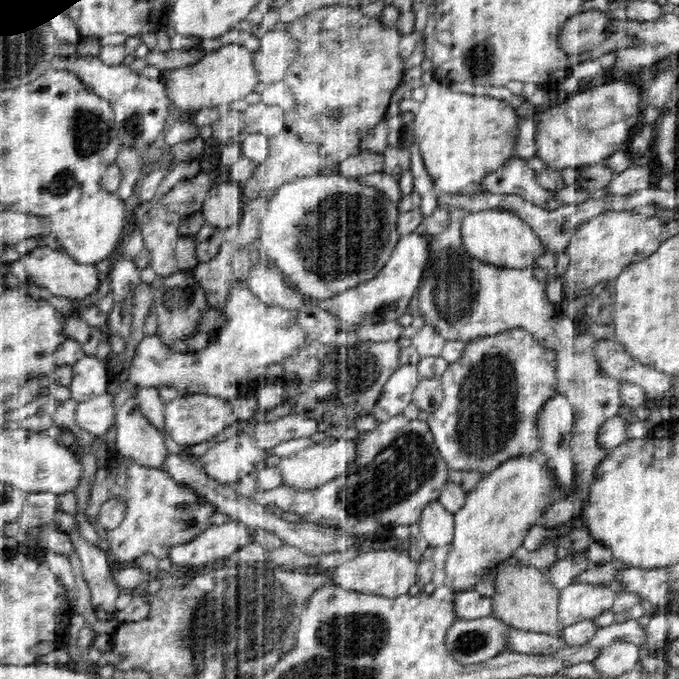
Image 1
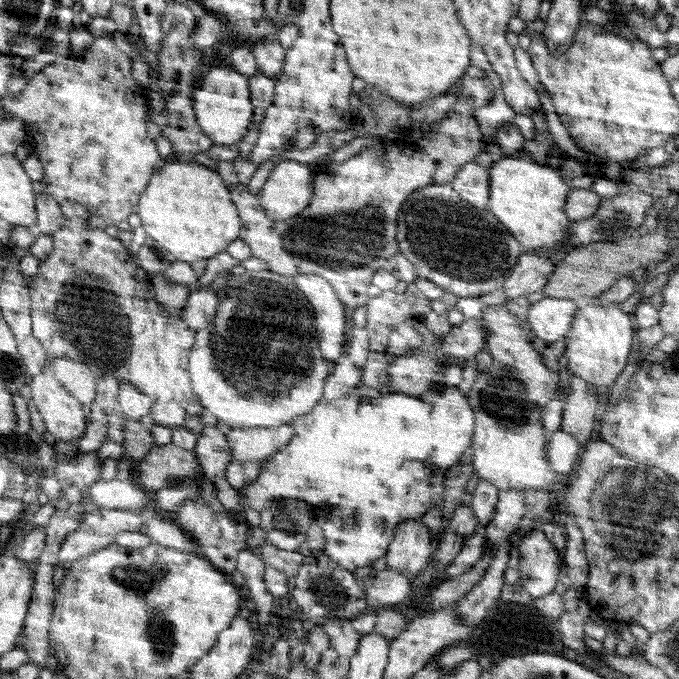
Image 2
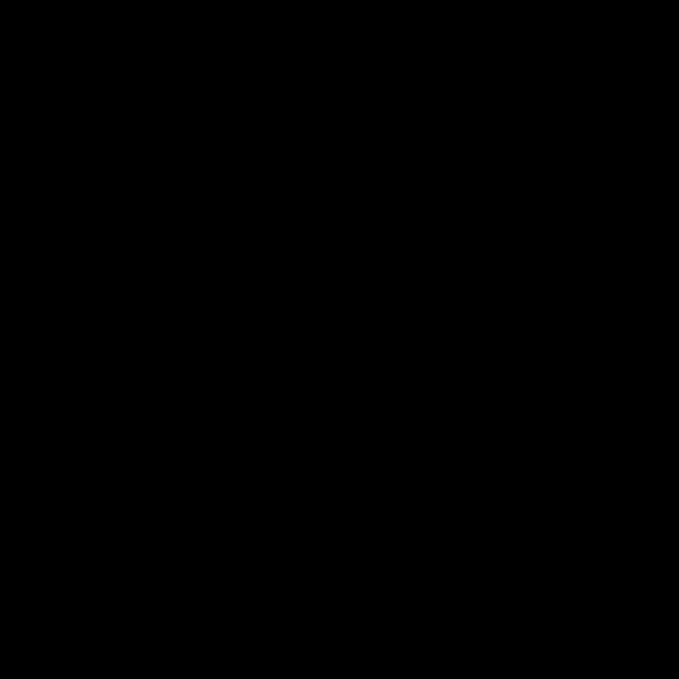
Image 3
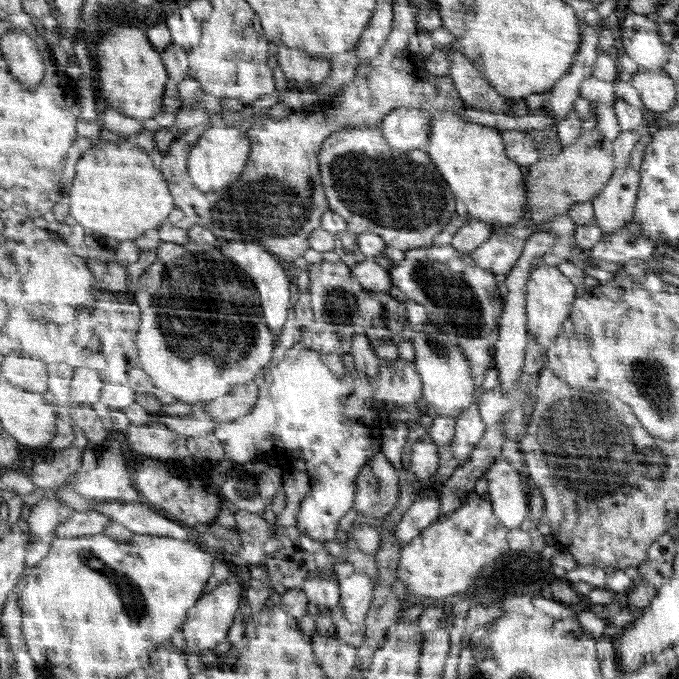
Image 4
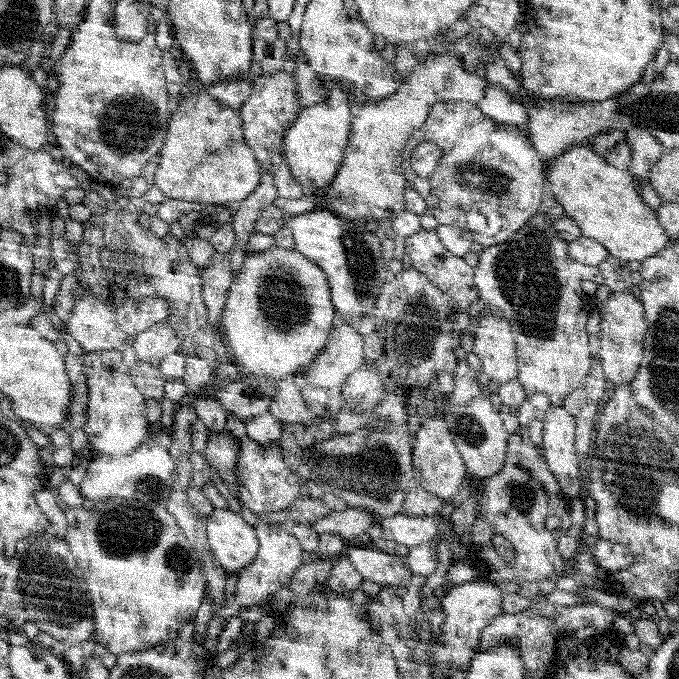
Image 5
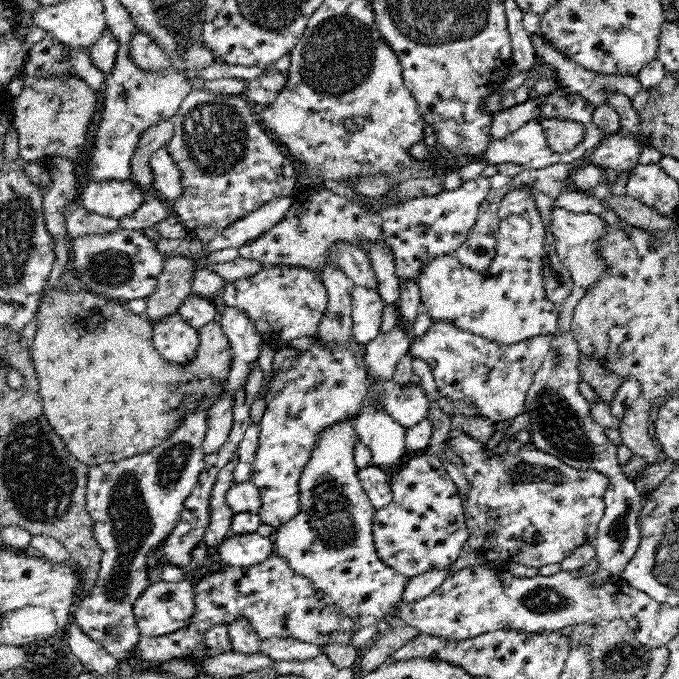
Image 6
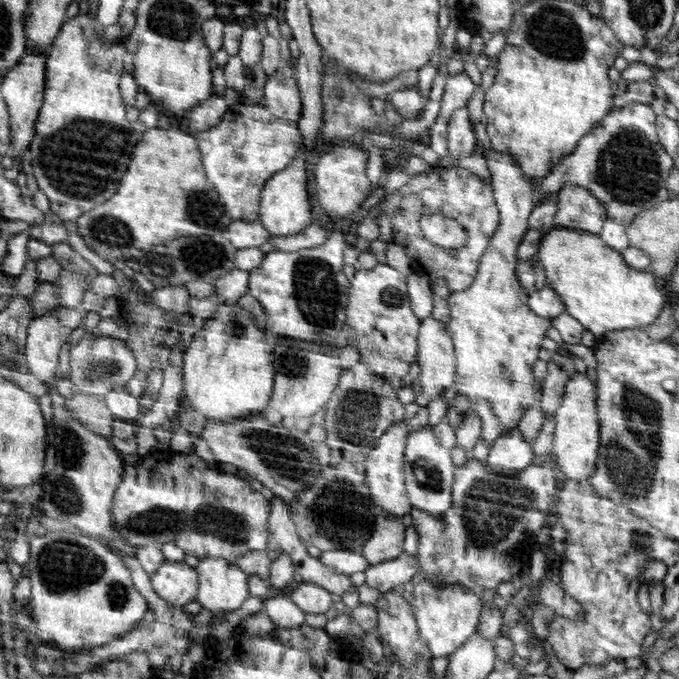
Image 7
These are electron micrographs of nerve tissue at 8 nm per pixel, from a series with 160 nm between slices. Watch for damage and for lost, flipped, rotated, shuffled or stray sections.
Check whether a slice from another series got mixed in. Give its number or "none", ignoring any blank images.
6

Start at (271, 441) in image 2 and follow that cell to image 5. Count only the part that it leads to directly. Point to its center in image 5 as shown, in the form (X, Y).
(345, 354)

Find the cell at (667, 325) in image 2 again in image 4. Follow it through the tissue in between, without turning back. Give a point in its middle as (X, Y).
(615, 206)

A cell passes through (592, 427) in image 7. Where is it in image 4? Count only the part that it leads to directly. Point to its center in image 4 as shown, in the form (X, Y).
(549, 293)

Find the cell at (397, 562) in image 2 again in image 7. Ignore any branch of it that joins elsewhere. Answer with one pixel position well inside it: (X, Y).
(387, 463)

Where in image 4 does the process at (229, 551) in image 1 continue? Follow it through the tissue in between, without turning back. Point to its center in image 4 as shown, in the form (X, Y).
(505, 485)

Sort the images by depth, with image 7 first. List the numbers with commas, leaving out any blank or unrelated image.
7, 5, 1, 4, 2

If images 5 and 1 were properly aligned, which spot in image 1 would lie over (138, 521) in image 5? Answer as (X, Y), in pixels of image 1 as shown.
(96, 133)

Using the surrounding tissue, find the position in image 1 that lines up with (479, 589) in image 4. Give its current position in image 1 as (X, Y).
(94, 532)

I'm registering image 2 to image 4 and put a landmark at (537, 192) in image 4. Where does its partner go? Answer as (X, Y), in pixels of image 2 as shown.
(605, 255)

